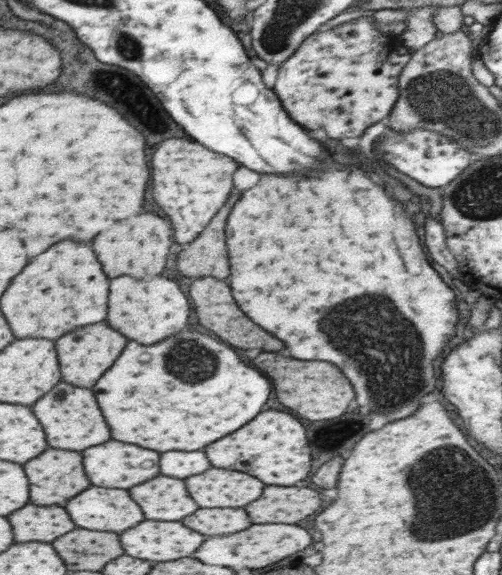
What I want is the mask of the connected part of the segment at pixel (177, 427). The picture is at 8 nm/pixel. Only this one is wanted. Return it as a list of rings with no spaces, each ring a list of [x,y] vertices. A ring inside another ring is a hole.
[[[182,330],[154,346],[128,342],[124,354],[120,354],[120,362],[100,378],[96,394],[100,394],[100,406],[104,406],[104,418],[108,418],[108,426],[112,426],[114,440],[120,438],[120,442],[144,446],[156,452],[192,452],[228,436],[258,416],[268,402],[270,382],[260,372],[242,364],[228,344],[218,340],[212,342],[212,338],[194,330]]]

